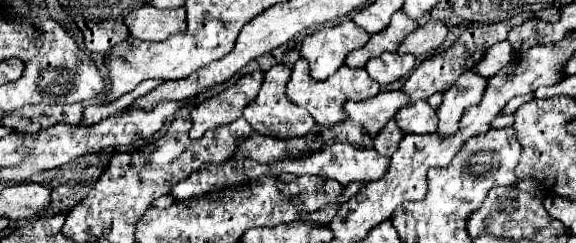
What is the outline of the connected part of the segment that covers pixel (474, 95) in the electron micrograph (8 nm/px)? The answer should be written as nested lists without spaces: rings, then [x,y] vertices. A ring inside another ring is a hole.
[[[474,69],[464,71],[464,75],[460,75],[460,79],[448,91],[444,91],[444,101],[436,111],[440,119],[438,133],[440,135],[456,133],[462,113],[468,107],[480,103],[484,89],[486,89],[486,77],[478,75]]]

